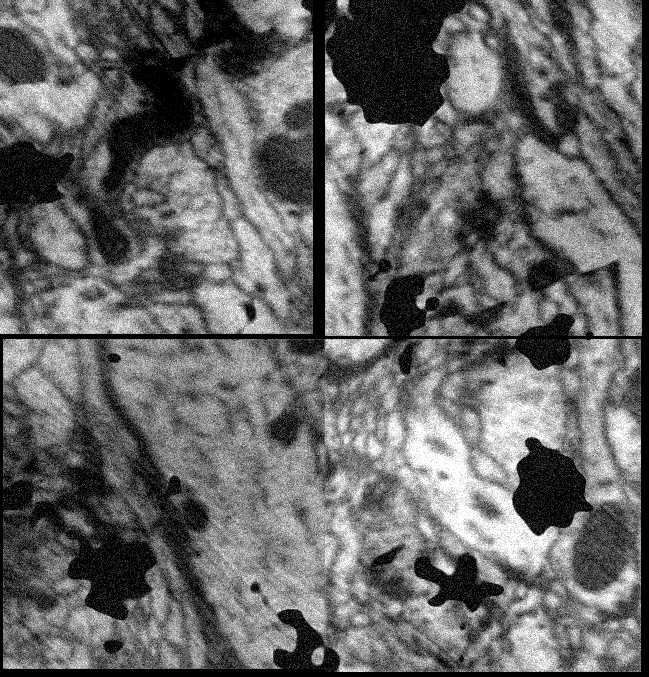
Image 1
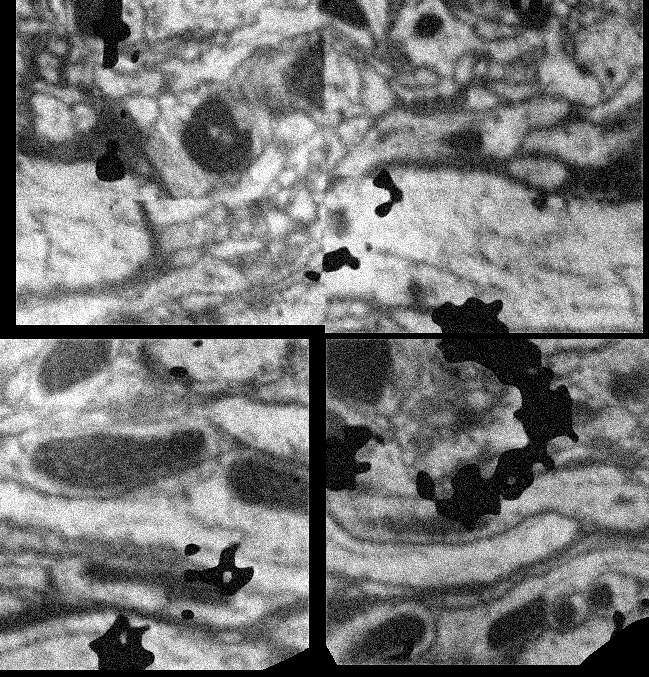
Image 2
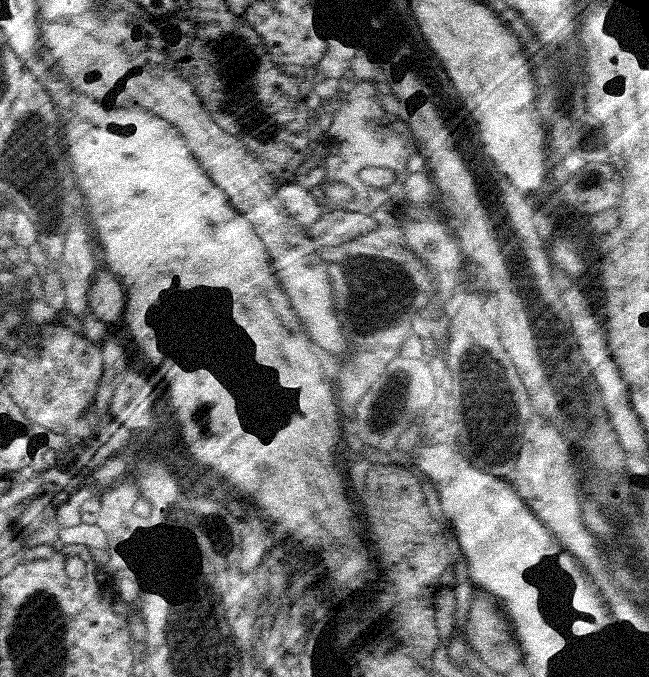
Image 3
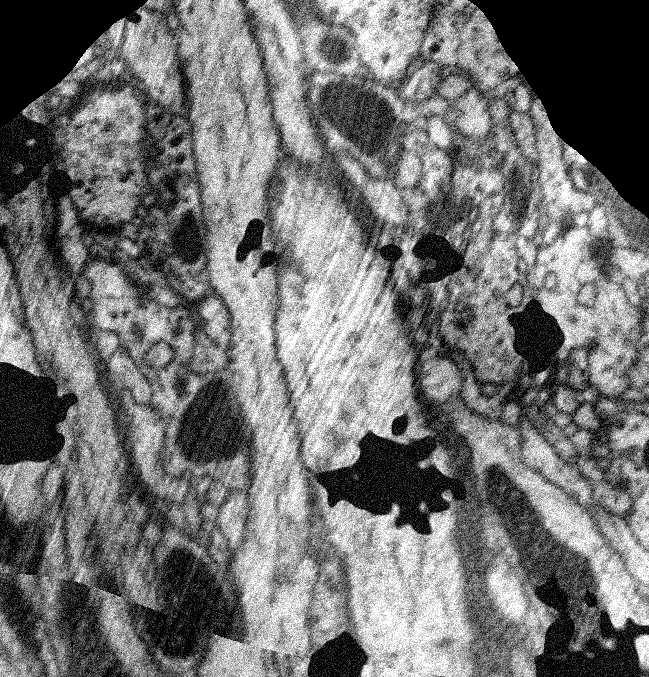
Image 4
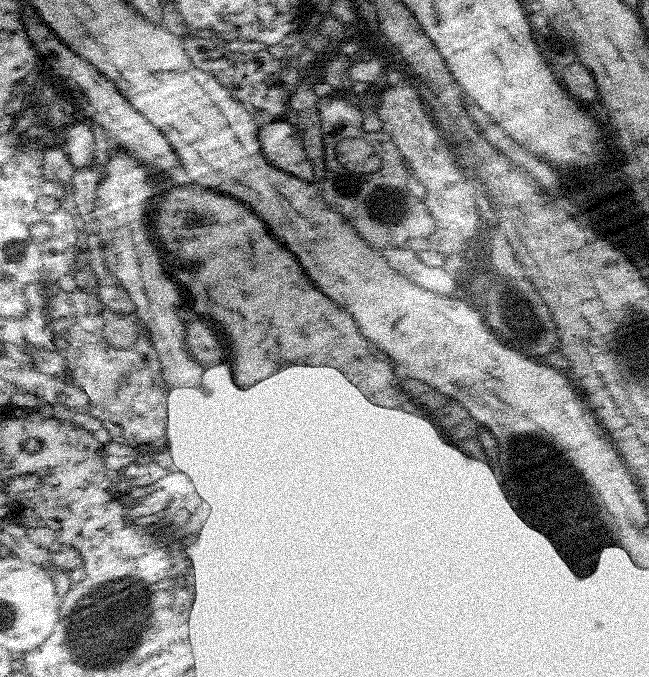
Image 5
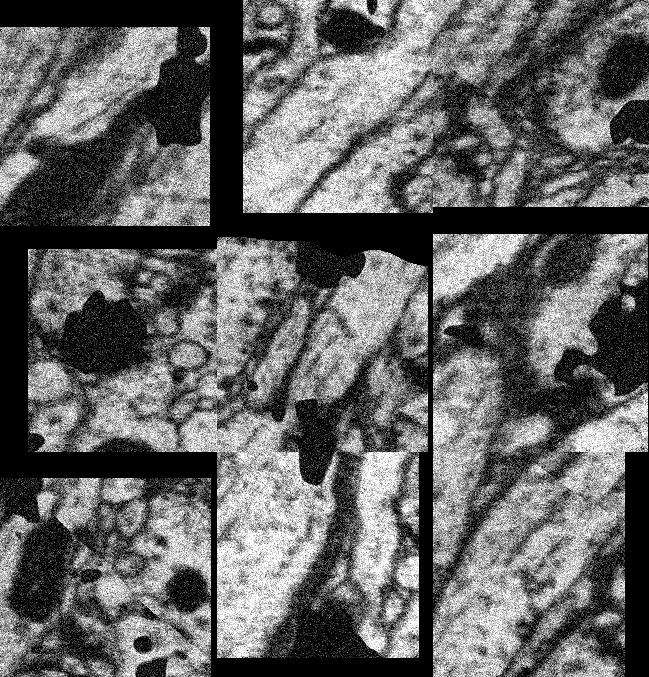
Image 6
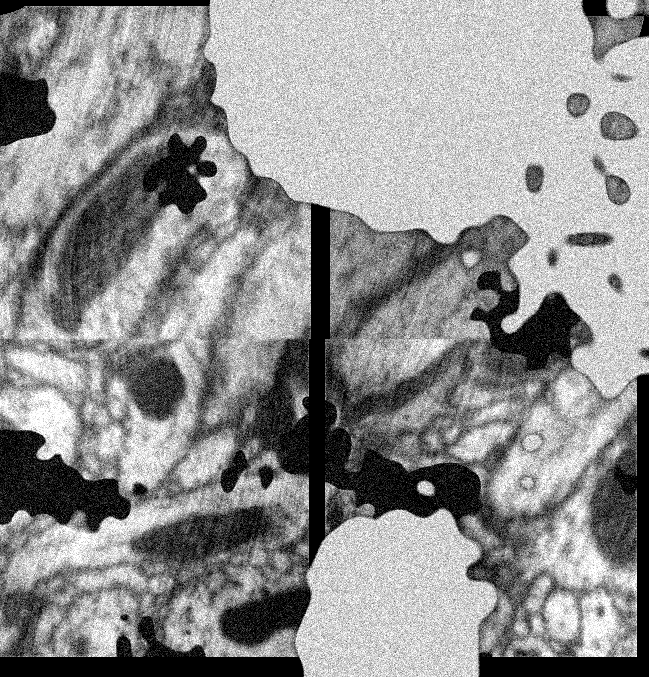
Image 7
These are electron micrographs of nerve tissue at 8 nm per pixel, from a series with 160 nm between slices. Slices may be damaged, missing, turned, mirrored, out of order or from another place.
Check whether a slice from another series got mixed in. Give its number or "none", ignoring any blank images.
none

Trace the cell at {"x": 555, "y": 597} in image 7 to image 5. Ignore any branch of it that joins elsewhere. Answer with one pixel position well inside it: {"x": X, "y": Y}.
{"x": 10, "y": 604}

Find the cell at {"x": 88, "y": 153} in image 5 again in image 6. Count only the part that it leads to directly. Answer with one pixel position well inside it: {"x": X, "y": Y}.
{"x": 119, "y": 486}

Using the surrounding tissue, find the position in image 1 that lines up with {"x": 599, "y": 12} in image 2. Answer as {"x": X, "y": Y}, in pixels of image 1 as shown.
{"x": 93, "y": 619}

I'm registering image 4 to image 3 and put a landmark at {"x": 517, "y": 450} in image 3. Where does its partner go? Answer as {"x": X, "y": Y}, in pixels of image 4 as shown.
{"x": 169, "y": 663}

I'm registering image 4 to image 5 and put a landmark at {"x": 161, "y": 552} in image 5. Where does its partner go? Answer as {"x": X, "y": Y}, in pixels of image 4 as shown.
{"x": 614, "y": 454}

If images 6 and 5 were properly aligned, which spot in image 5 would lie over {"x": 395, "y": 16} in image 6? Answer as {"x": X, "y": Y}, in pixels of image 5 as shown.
{"x": 243, "y": 152}

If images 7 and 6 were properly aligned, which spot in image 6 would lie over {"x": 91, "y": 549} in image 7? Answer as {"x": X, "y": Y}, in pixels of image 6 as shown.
{"x": 282, "y": 436}

